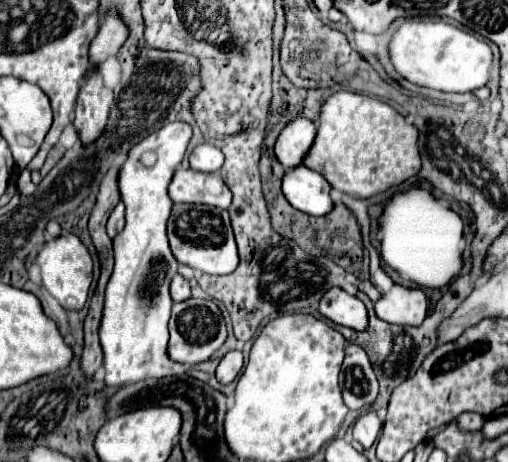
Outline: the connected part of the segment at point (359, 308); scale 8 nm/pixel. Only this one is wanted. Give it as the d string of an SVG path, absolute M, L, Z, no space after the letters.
M340 287L328 289L322 295L322 301L318 303L318 311L326 319L350 327L354 331L364 331L368 327L368 313L364 303L354 295L348 295Z

